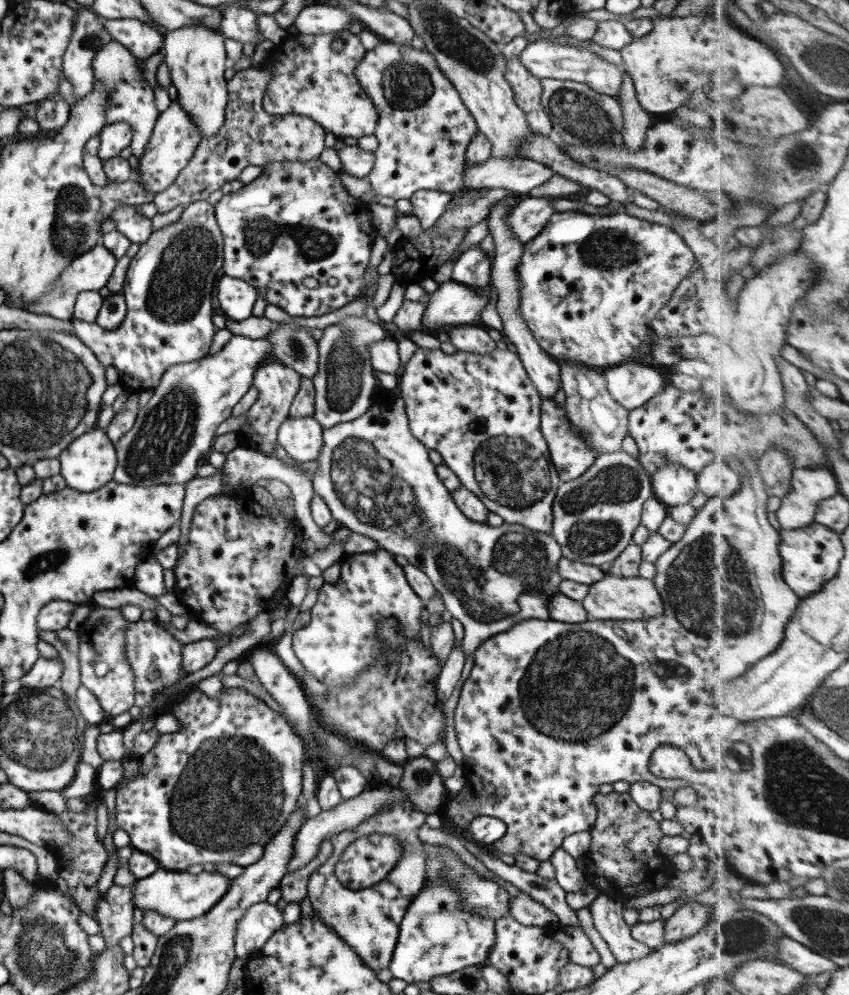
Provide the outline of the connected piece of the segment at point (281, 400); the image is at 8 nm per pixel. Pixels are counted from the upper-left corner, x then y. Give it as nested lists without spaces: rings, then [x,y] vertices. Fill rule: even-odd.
[[[269,361],[257,367],[253,385],[258,389],[258,398],[245,413],[246,425],[237,430],[237,440],[242,448],[264,454],[274,453],[274,447],[278,444],[278,429],[290,417],[289,408],[300,390],[301,377],[301,374],[277,361]]]

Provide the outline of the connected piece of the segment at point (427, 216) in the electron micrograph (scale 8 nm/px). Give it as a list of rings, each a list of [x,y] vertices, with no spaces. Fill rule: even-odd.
[[[417,190],[409,198],[413,207],[412,214],[420,220],[422,229],[434,226],[452,199],[451,192],[441,190]]]

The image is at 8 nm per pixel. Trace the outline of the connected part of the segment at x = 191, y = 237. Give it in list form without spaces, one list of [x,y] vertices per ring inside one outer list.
[[[200,200],[196,202],[191,202],[186,205],[183,214],[180,219],[168,226],[162,227],[160,230],[154,231],[146,242],[143,242],[139,246],[139,251],[135,256],[132,257],[130,261],[126,280],[124,283],[124,288],[122,294],[125,296],[125,302],[127,303],[127,316],[122,321],[122,324],[111,332],[106,330],[101,330],[98,328],[95,322],[87,323],[83,320],[72,319],[74,325],[75,335],[86,345],[96,359],[100,361],[105,367],[114,366],[119,374],[119,380],[124,386],[124,390],[131,393],[141,393],[143,389],[155,389],[158,383],[161,381],[161,376],[166,372],[167,368],[171,366],[176,366],[179,364],[184,364],[186,362],[196,362],[200,358],[205,358],[208,356],[210,351],[210,346],[212,346],[212,338],[217,332],[217,328],[212,323],[212,292],[214,292],[218,280],[221,277],[221,268],[223,267],[223,234],[218,227],[216,218],[214,216],[214,206],[208,203],[206,200]]]

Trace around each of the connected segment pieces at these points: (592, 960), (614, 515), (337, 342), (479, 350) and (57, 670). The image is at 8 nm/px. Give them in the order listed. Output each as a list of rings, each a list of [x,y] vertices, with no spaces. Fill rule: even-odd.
[[[560,922],[556,928],[553,939],[568,950],[570,963],[588,968],[600,964],[600,955],[581,928],[561,925]]]
[[[622,449],[596,457],[582,476],[562,482],[554,497],[552,536],[561,546],[563,558],[601,568],[610,565],[634,542],[643,504],[652,496],[650,474],[638,459]]]
[[[347,315],[341,322],[324,329],[323,337],[317,341],[318,372],[312,378],[316,391],[313,417],[323,429],[332,428],[341,422],[350,422],[362,416],[372,406],[378,380],[370,361],[368,345],[388,337],[384,327],[368,321],[365,315]]]
[[[471,324],[450,326],[446,332],[457,350],[484,355],[497,349],[496,341],[484,329]]]
[[[40,657],[21,678],[22,689],[48,690],[58,684],[63,675],[63,662]]]

